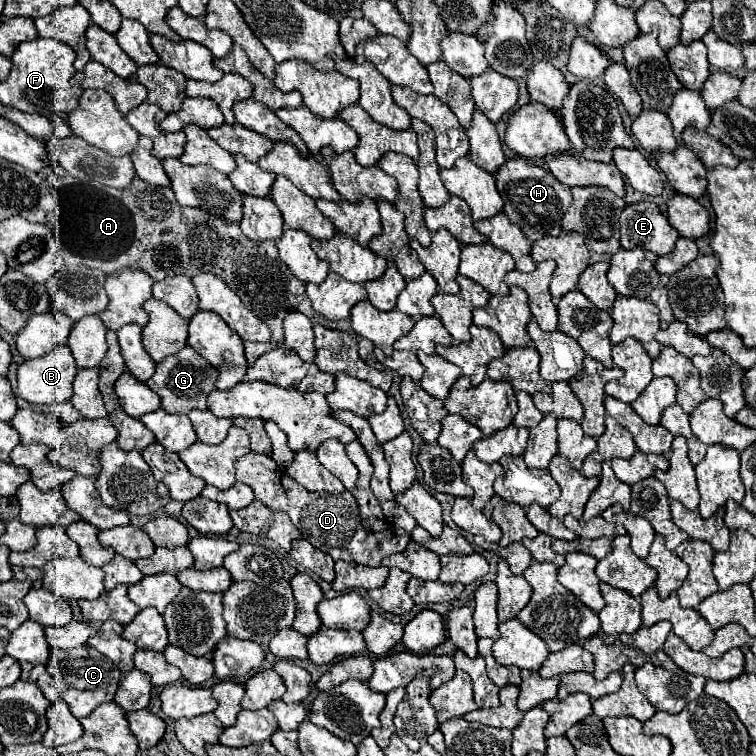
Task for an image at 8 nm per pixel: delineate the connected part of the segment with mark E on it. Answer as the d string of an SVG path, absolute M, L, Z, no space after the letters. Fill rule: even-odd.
M639 201L623 209L621 217L623 249L641 247L657 255L667 255L675 247L677 239L679 235L653 201Z

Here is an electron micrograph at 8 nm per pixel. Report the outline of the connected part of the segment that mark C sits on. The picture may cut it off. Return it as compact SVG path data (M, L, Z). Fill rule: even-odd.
M81 645L81 647L69 649L69 651L51 649L51 659L49 659L47 667L49 667L51 677L59 683L57 691L67 701L67 705L71 707L71 713L77 719L87 717L101 703L113 701L113 695L121 681L121 671L117 669L117 665L109 657L97 653L89 645Z

